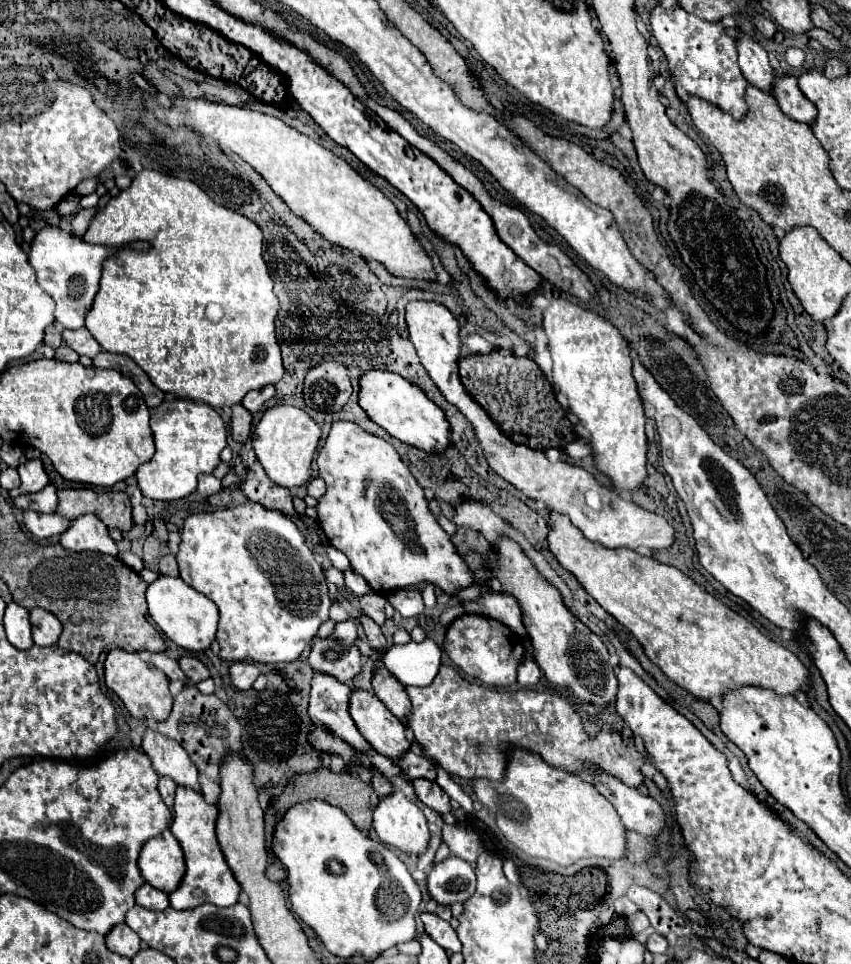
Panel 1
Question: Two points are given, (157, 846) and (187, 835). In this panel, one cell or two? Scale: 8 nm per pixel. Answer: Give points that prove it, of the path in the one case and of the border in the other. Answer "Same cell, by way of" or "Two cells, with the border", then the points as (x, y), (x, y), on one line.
Two cells, with the border (169, 828), (184, 852), (186, 868), (178, 888), (169, 894)

